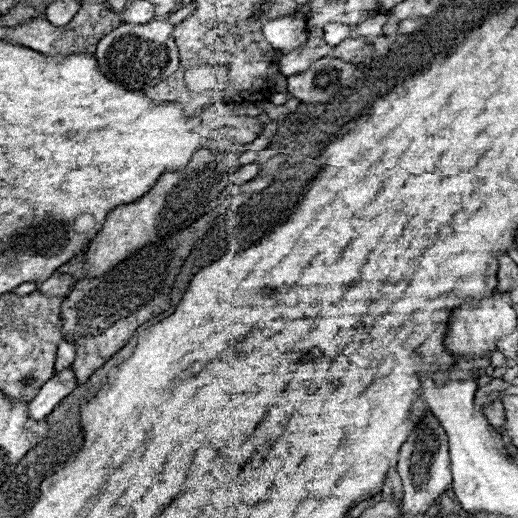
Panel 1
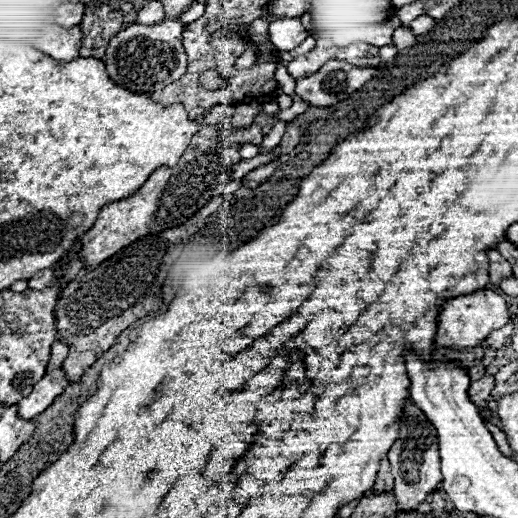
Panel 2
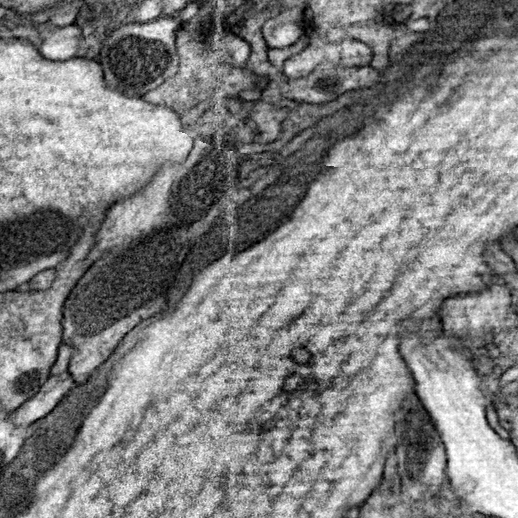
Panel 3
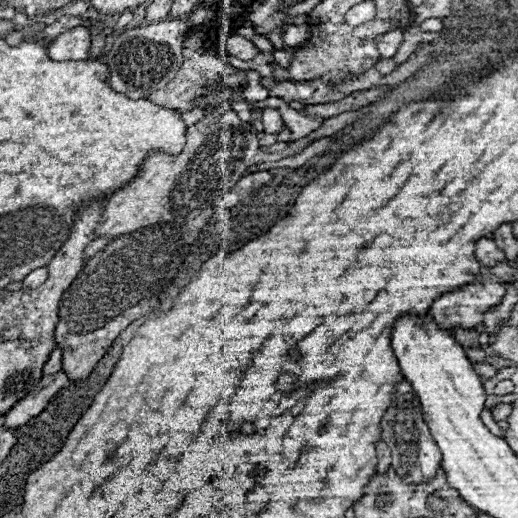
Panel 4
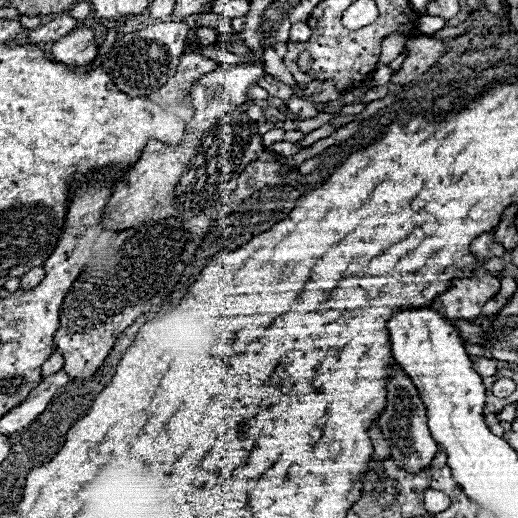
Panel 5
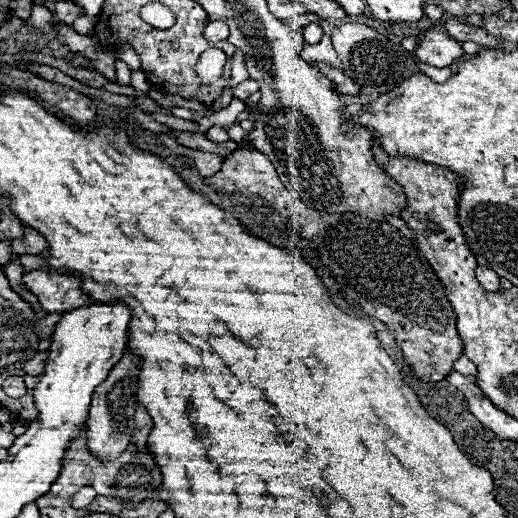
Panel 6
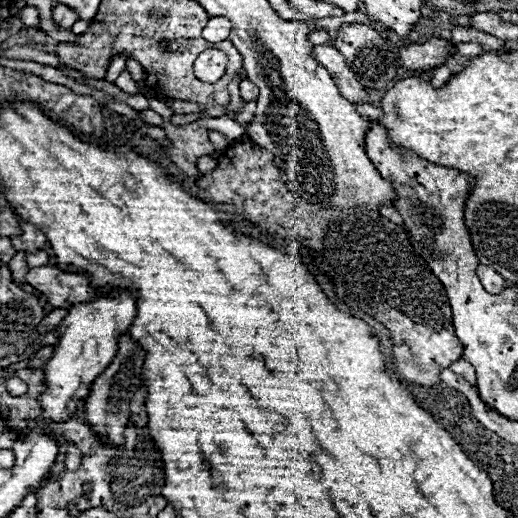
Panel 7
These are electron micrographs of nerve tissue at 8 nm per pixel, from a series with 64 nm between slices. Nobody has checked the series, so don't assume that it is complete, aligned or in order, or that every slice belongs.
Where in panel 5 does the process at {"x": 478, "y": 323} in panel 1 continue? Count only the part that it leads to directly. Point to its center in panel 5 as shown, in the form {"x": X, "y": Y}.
{"x": 464, "y": 301}

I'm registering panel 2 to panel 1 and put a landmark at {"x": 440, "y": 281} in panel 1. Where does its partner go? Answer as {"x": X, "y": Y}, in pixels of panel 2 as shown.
{"x": 432, "y": 279}

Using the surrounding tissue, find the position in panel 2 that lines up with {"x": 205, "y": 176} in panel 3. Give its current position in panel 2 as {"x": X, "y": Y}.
{"x": 199, "y": 175}

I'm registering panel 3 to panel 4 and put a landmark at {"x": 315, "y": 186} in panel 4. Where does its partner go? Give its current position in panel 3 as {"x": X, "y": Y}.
{"x": 321, "y": 187}

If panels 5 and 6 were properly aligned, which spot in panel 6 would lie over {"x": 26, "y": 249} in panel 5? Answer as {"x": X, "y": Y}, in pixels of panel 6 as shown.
{"x": 491, "y": 249}

